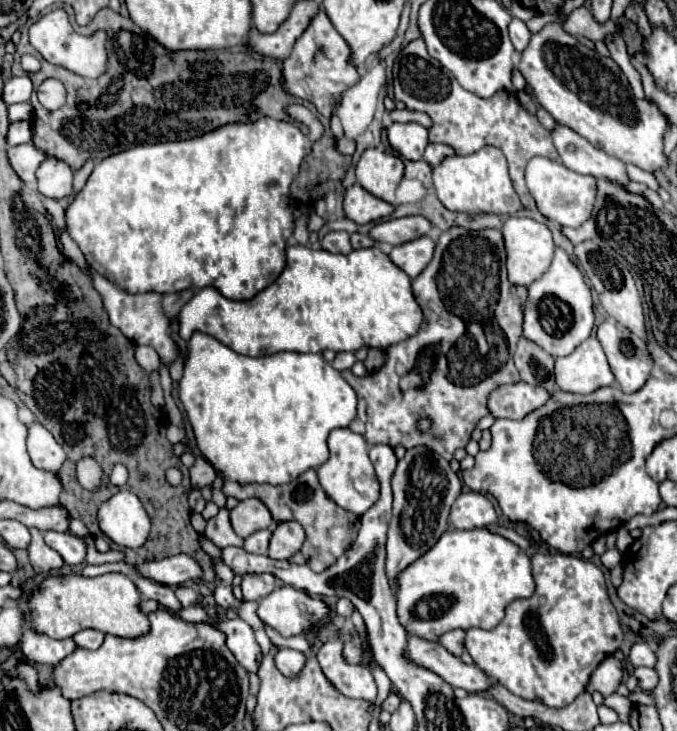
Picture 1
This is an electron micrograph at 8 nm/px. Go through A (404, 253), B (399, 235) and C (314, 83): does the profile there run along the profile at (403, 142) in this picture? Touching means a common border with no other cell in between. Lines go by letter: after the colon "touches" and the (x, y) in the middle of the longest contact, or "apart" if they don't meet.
A: apart
B: apart
C: apart

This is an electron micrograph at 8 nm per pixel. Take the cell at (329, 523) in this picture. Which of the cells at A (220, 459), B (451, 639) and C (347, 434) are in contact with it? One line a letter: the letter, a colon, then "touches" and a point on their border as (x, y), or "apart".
A: touches (268, 482)
B: apart
C: touches (330, 497)

